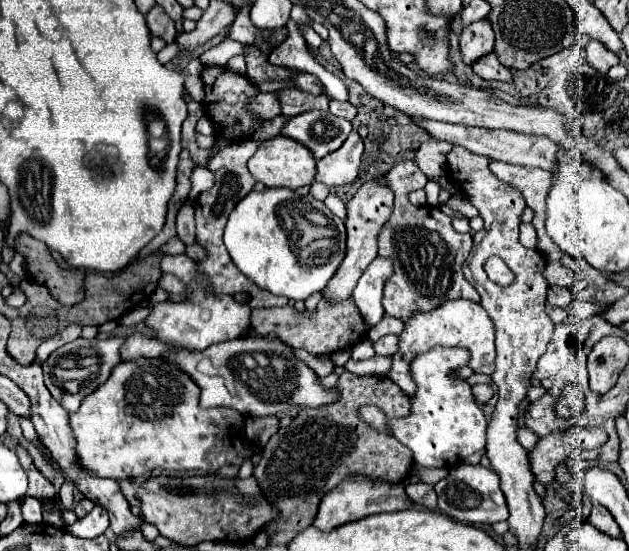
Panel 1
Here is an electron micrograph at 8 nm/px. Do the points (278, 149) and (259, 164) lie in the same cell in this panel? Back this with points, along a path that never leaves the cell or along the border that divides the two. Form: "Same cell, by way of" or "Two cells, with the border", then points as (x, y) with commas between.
Same cell, by way of (282, 160)

